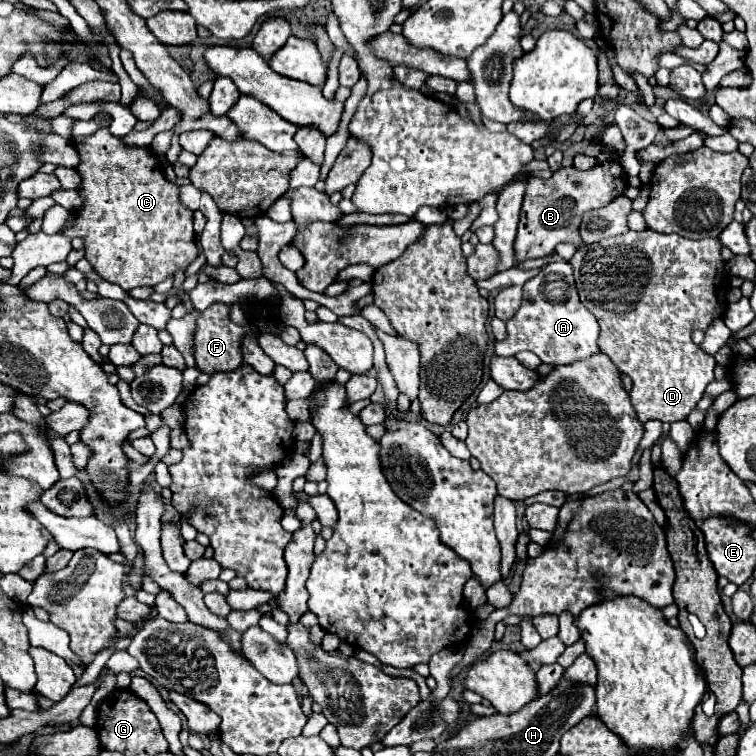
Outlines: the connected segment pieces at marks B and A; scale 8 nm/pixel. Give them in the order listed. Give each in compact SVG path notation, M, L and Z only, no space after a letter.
M614 160L598 164L586 172L574 166L560 168L548 180L530 176L530 180L526 180L526 196L522 204L518 236L514 242L516 260L522 262L526 258L542 258L554 254L558 242L574 242L582 246L582 240L578 240L578 224L582 220L582 214L586 210L606 206L610 200L620 196L624 188L626 188L624 170Z
M554 260L540 268L540 272L524 284L522 308L506 322L506 340L494 342L498 356L514 356L522 350L534 352L544 364L570 364L574 360L584 360L598 348L598 322L594 314L584 308L578 298L572 268L566 260Z

